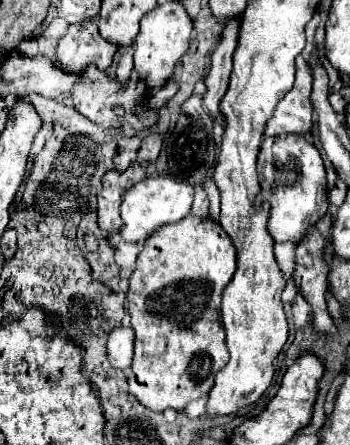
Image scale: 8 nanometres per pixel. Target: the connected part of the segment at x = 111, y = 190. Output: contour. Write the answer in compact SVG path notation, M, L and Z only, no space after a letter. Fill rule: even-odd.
M135 169L109 171L103 177L103 189L97 193L97 223L105 233L117 233L121 229L119 205L123 193L135 183Z

